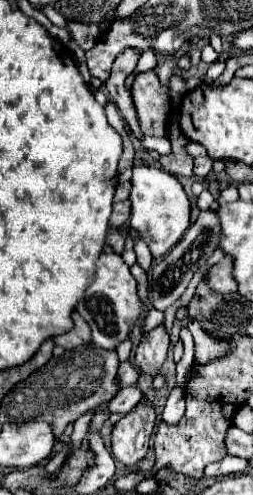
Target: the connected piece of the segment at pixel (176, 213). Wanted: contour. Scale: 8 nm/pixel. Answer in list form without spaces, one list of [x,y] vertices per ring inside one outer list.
[[[133,166],[133,188],[131,188],[131,228],[137,230],[139,238],[149,246],[153,258],[165,256],[187,232],[191,224],[191,202],[177,180],[177,176],[153,168],[153,166]]]

